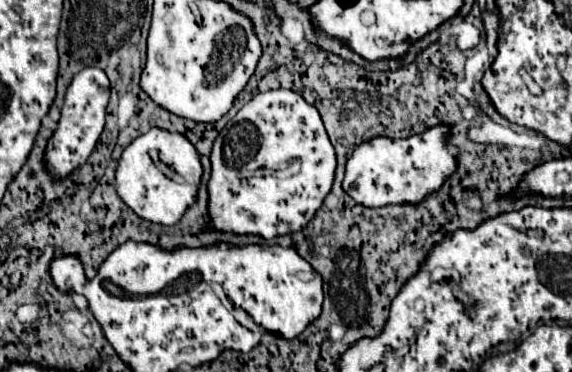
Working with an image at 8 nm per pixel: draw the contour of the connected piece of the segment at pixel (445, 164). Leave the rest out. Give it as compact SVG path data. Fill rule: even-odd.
M435 125L419 135L407 137L407 139L389 139L389 137L375 137L367 143L361 143L351 159L347 161L347 173L343 179L343 189L361 205L365 207L385 207L385 205L401 205L401 203L411 203L419 205L429 197L429 193L435 193L441 189L441 185L455 173L459 161L457 157L449 151L449 139L451 139L451 127L449 125Z

